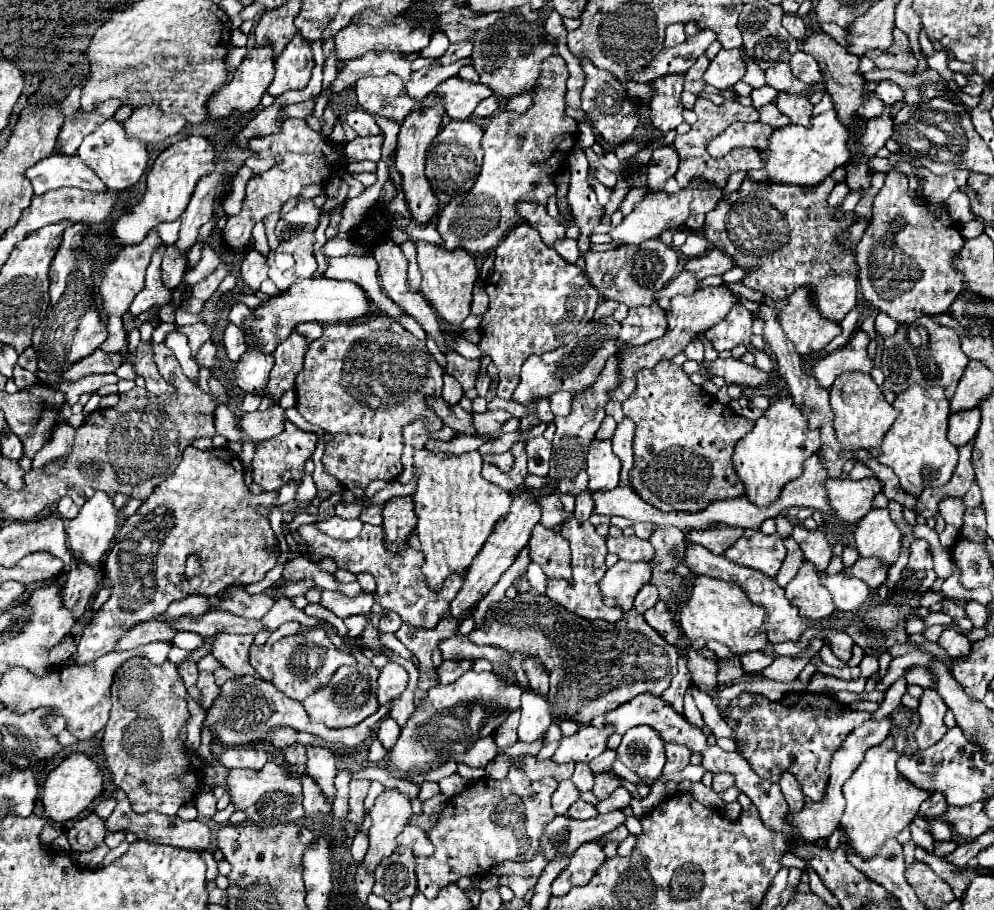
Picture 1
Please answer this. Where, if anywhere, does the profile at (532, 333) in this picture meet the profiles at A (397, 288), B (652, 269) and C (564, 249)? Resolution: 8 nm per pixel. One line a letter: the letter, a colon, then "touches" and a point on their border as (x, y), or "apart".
A: apart
B: touches (592, 283)
C: touches (562, 257)

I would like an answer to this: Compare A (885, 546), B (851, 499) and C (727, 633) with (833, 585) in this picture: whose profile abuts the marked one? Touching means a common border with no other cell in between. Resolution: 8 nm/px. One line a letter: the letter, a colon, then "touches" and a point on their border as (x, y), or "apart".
A: apart
B: apart
C: apart

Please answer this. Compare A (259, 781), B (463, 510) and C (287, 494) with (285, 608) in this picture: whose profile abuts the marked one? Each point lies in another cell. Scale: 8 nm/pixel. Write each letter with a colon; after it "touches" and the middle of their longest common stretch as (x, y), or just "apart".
A: apart
B: apart
C: apart

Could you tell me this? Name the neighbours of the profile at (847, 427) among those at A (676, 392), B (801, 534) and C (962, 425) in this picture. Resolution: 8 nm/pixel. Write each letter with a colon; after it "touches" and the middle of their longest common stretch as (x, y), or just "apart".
A: apart
B: apart
C: apart

